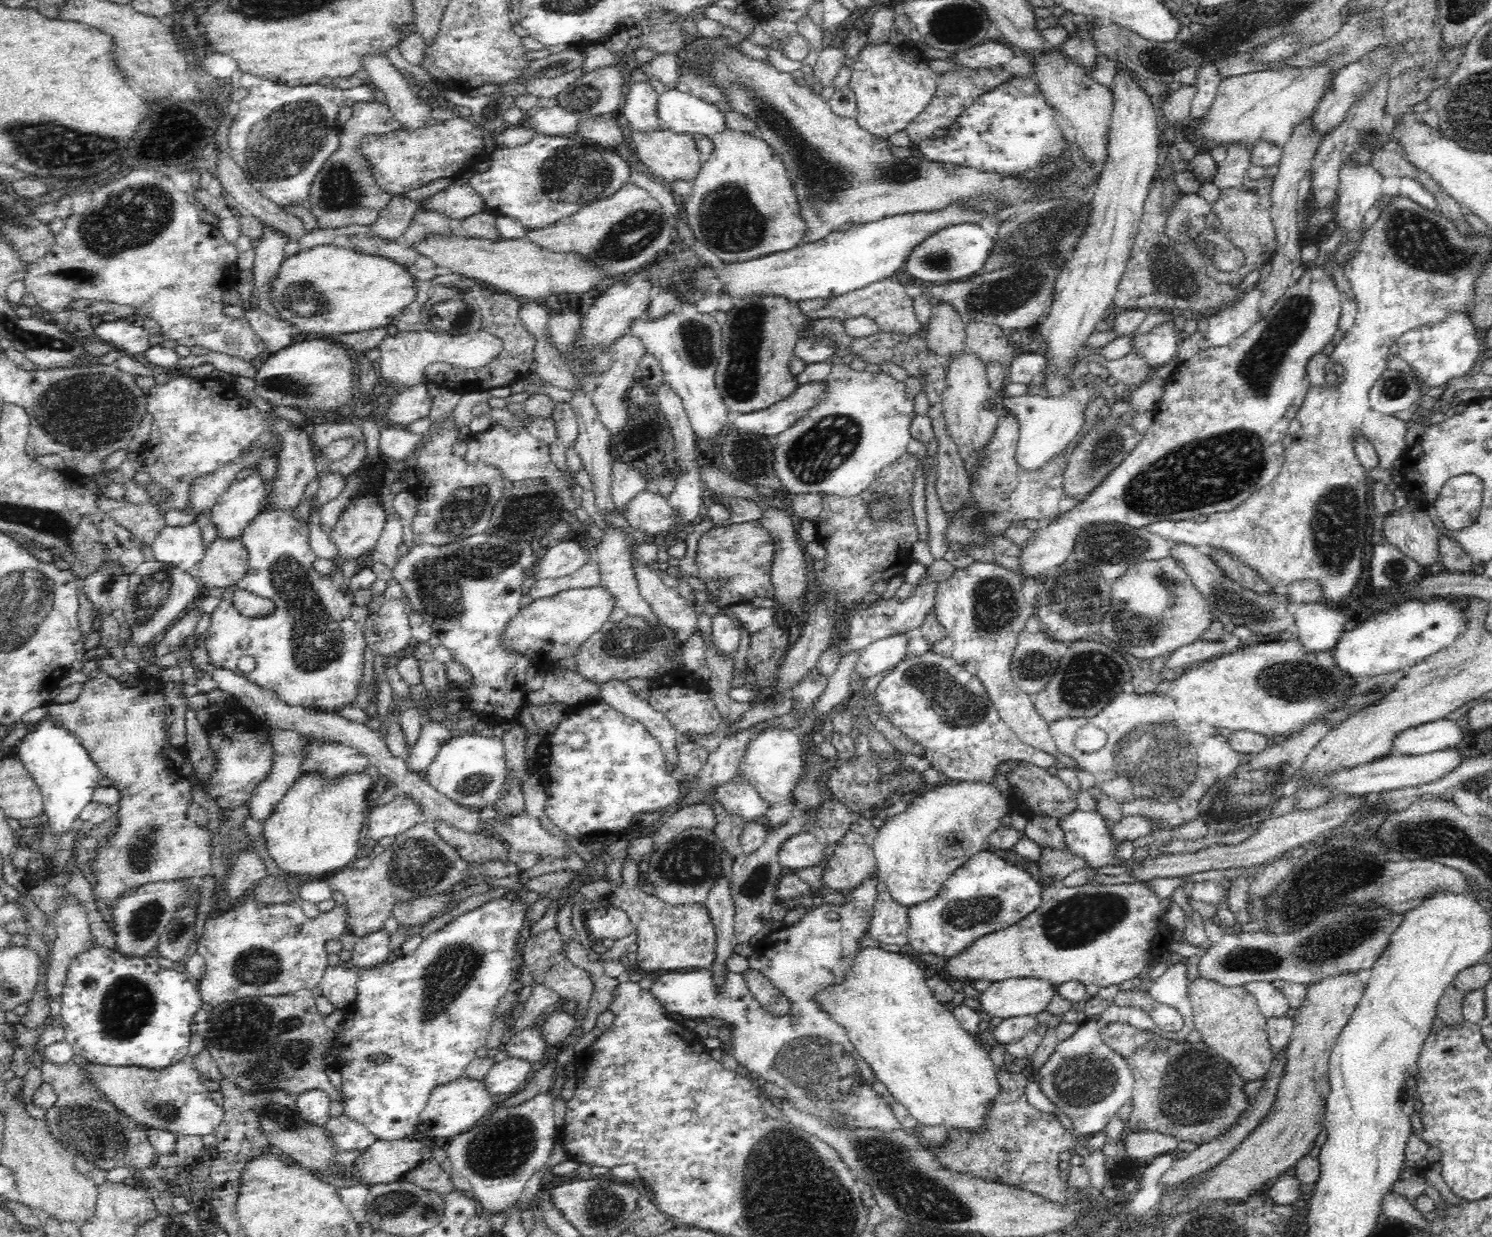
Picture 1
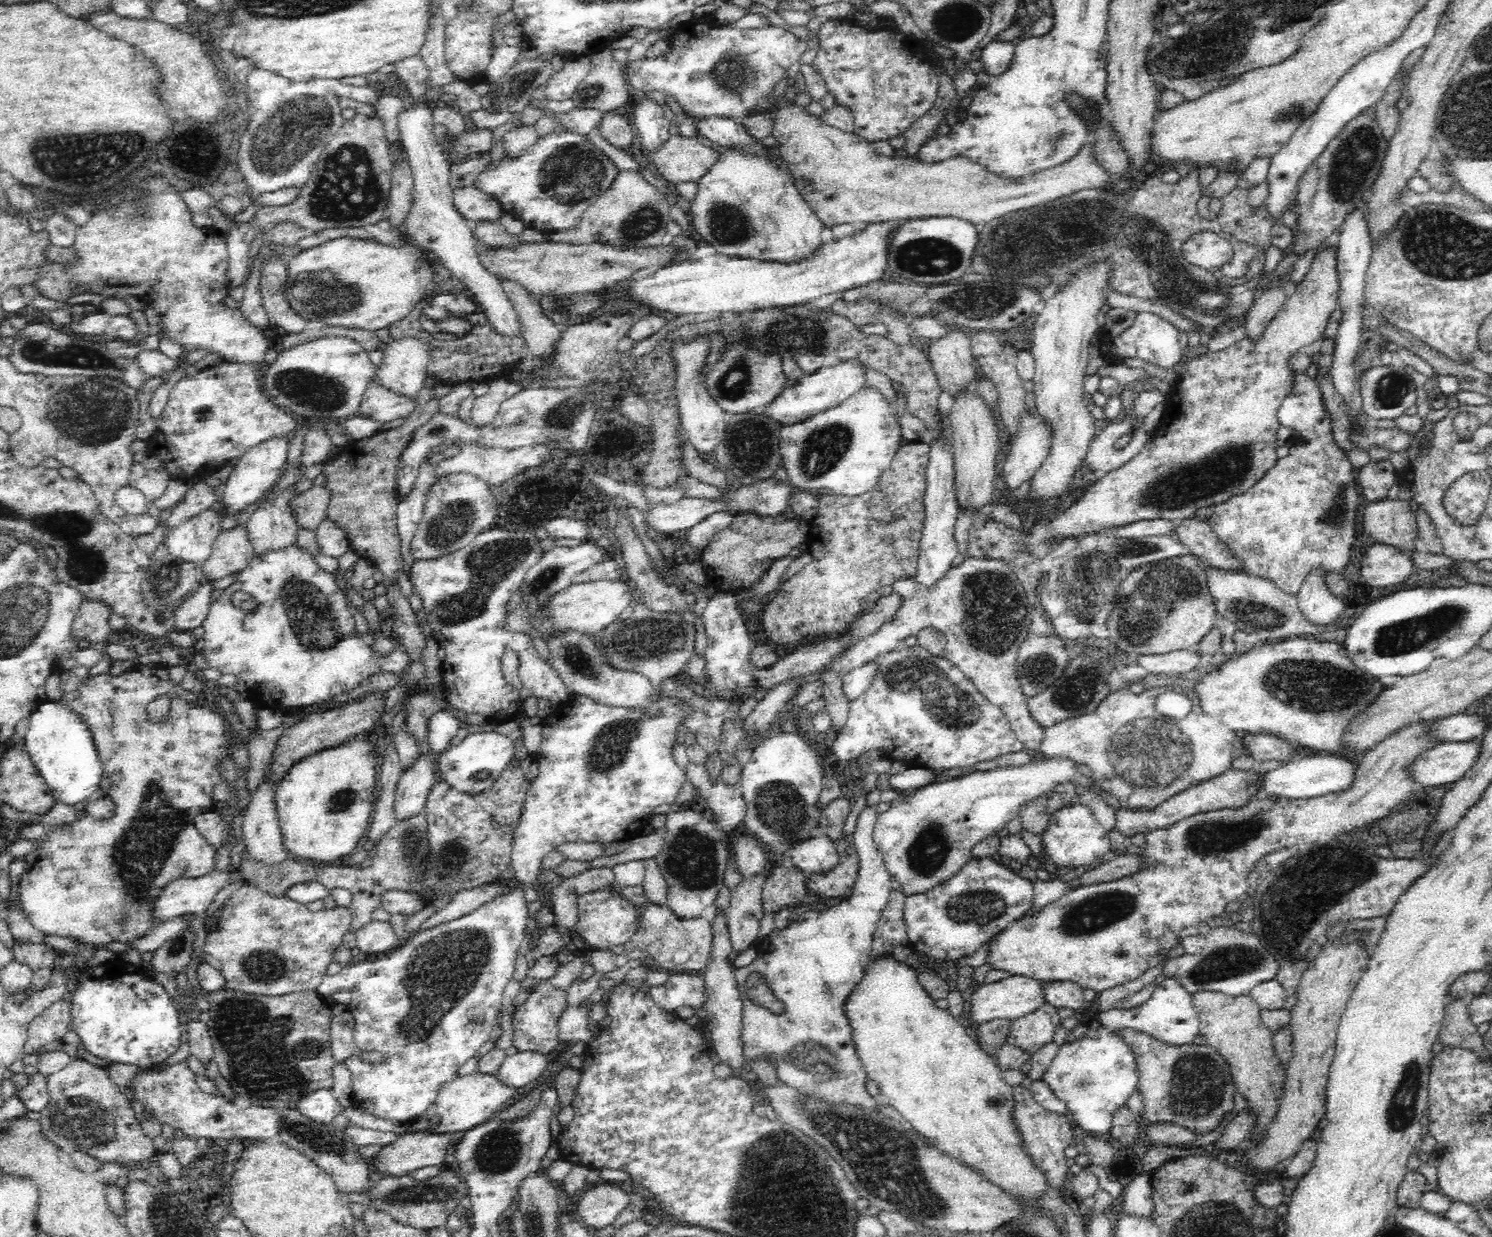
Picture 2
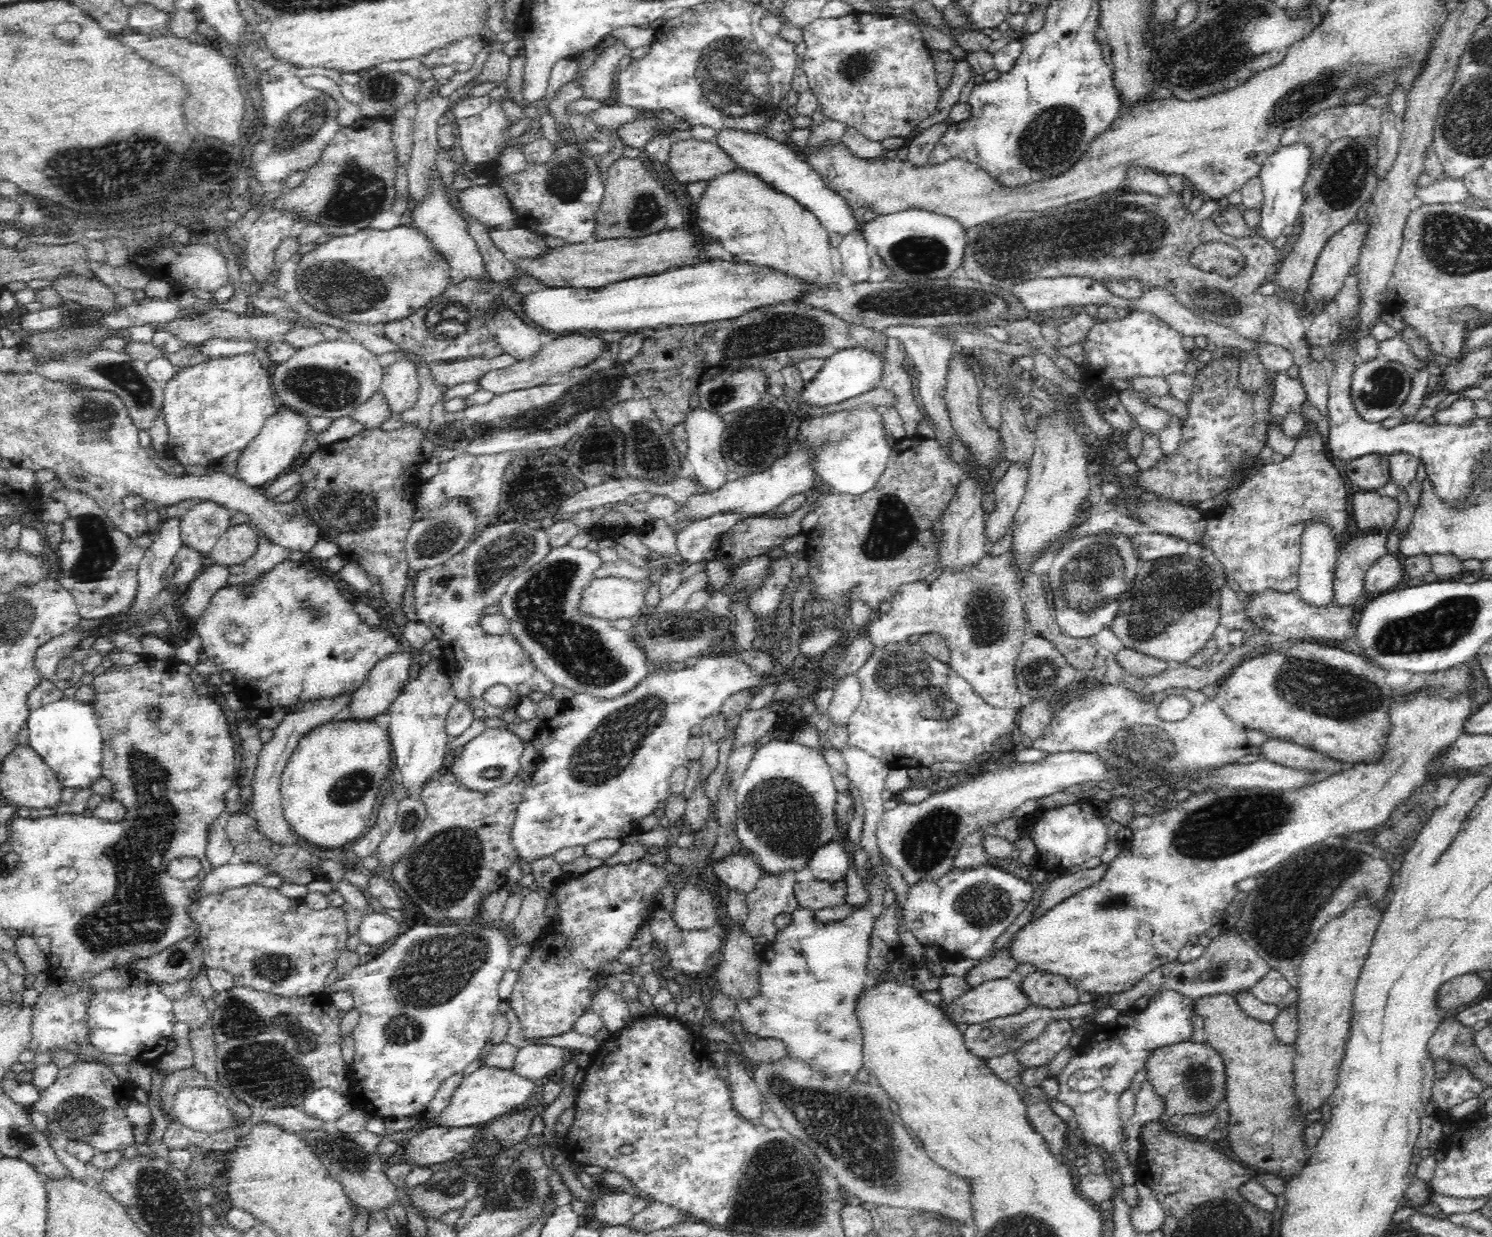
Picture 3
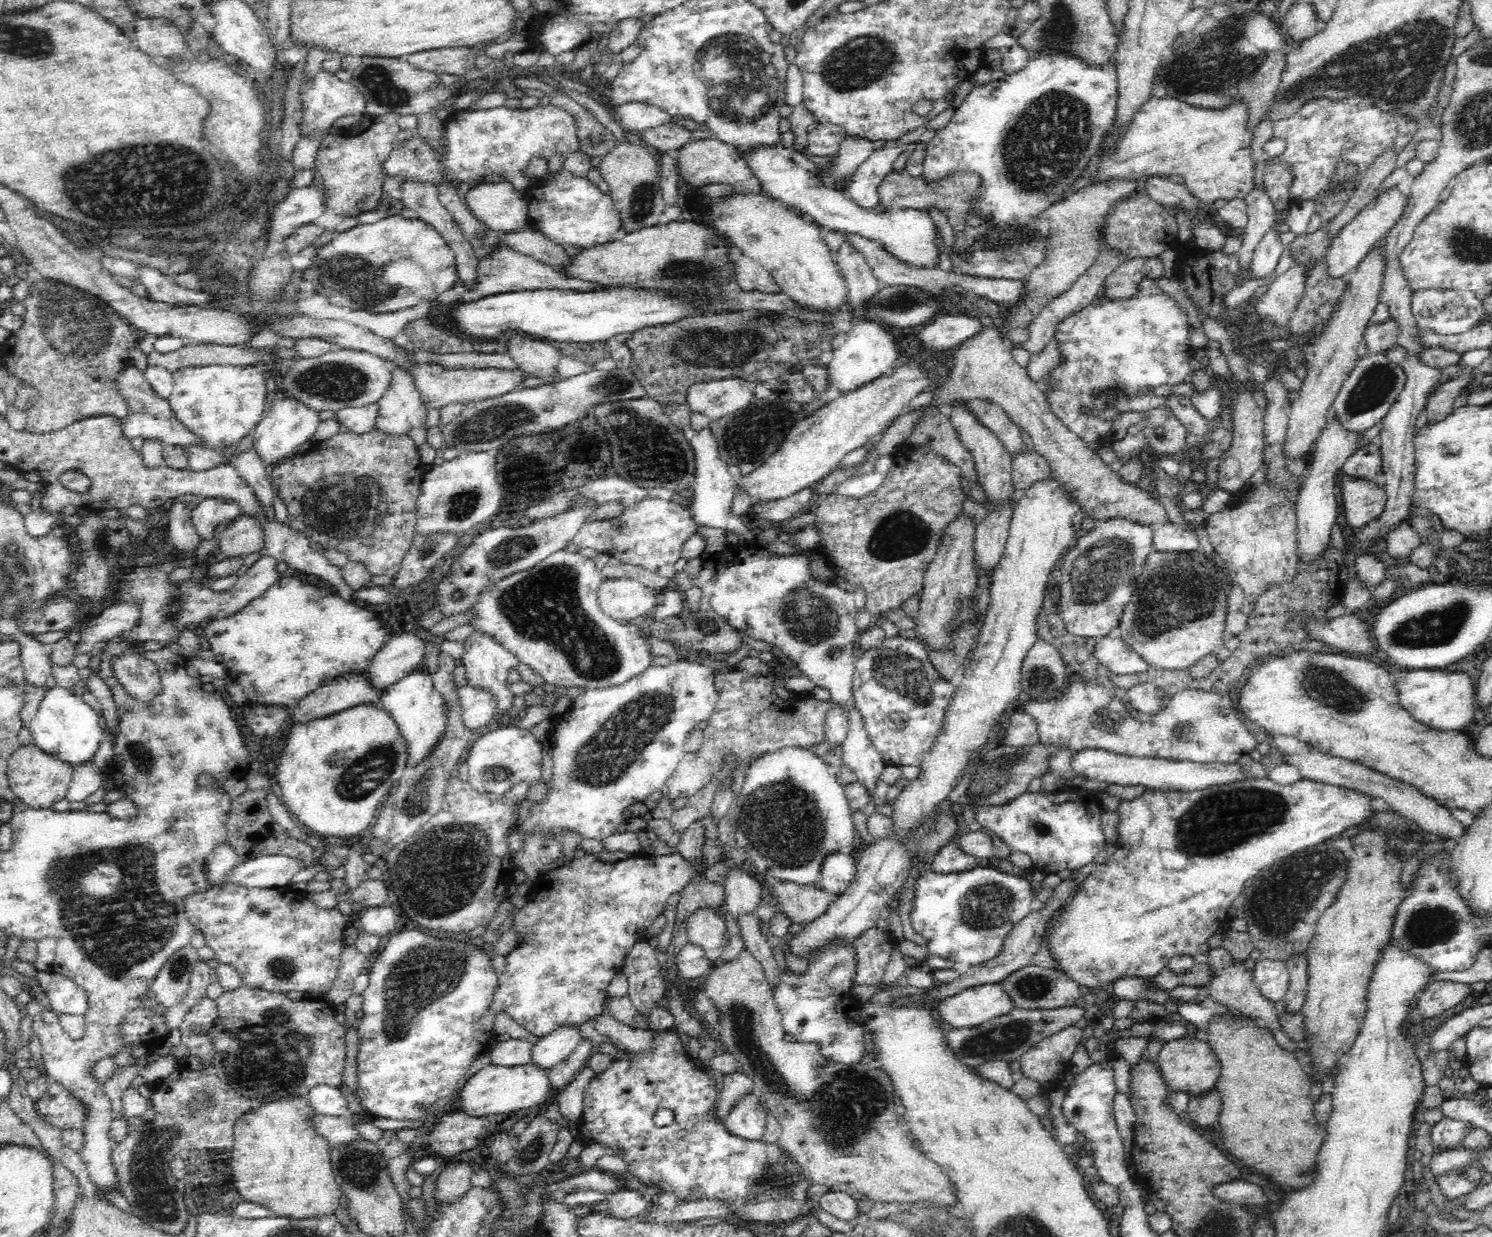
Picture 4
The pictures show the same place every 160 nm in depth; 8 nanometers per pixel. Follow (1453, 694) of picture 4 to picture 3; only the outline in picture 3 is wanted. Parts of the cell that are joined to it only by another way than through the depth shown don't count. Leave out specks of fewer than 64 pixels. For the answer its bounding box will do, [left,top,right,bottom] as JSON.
[1006,692,1473,997]

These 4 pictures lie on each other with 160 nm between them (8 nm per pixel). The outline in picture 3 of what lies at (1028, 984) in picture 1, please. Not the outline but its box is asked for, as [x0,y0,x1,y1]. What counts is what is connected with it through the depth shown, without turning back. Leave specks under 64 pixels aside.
[946,978,1034,1027]

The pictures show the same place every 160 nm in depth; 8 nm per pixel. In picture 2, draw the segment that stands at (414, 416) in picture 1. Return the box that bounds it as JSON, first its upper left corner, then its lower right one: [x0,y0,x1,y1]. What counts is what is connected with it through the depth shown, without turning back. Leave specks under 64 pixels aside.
[358,380,417,426]

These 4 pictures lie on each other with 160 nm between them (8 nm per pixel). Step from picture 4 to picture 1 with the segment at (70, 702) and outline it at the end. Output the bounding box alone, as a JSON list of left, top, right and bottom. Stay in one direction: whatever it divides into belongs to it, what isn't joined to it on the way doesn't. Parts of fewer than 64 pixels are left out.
[16,715,102,838]

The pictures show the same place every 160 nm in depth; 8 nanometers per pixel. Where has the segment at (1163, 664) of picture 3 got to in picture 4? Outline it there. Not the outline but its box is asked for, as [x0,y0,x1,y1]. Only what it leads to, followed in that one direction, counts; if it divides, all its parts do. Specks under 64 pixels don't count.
[1096,635,1151,675]

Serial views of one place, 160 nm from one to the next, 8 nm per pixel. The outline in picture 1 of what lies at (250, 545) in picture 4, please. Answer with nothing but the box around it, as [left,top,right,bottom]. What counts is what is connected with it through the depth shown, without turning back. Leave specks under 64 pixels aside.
[198,538,248,589]

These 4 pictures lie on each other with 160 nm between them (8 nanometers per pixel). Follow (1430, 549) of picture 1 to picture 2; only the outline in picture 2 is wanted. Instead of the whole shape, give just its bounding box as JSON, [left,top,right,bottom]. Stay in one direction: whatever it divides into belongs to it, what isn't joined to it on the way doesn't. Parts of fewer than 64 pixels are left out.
[1362,498,1418,553]

